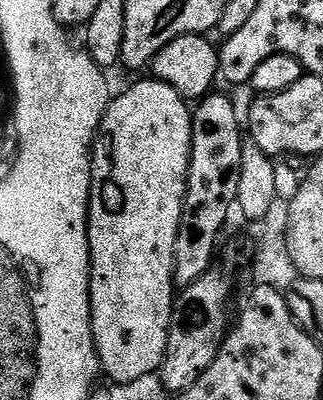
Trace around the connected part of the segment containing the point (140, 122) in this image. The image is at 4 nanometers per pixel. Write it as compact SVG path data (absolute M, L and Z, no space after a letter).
M147 77L134 83L123 95L115 94L106 108L90 156L90 220L88 221L88 241L90 242L90 324L94 330L94 348L98 350L98 362L103 376L114 383L138 383L155 374L166 355L170 318L174 315L176 288L174 285L174 254L176 253L176 233L180 229L182 206L186 196L190 146L192 145L192 107L182 98L172 85L161 83L159 79Z

